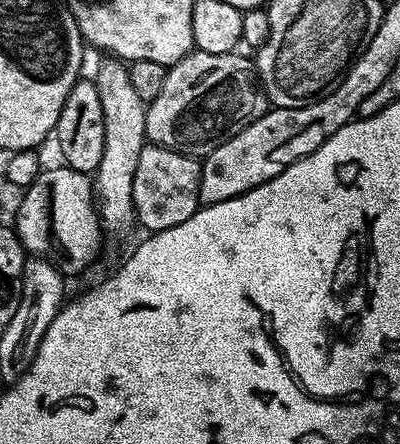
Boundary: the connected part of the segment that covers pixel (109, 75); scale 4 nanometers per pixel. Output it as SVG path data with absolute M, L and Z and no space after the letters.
M116 58L105 60L108 61L94 73L98 98L102 101L102 118L106 126L102 162L98 162L94 173L94 195L98 201L103 231L120 236L131 224L137 223L132 195L134 194L134 170L138 170L138 157L142 155L145 144L149 143L146 134L146 101L138 98L138 93L134 91L127 67Z

